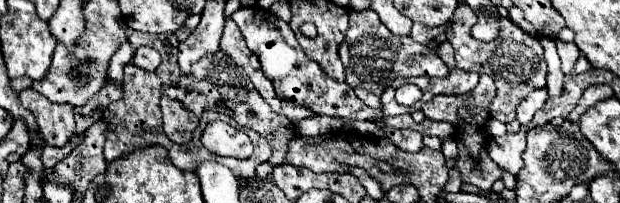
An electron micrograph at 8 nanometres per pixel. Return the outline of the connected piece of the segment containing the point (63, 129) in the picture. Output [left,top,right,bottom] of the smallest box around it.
[20,88,74,146]

